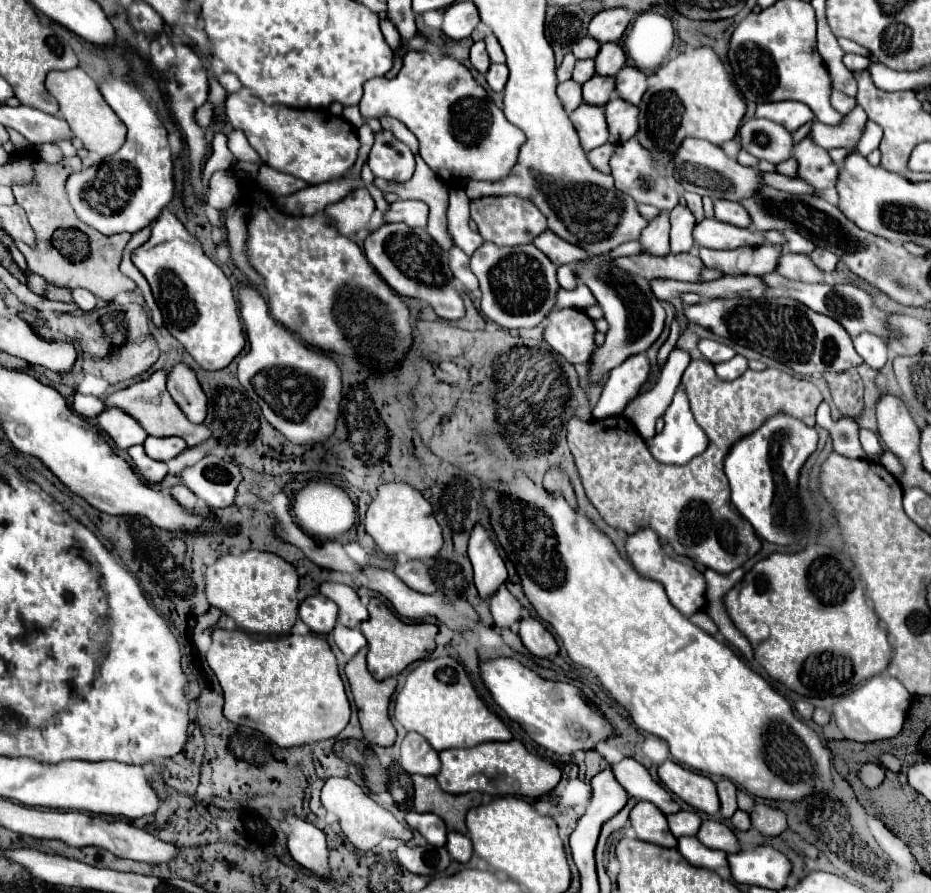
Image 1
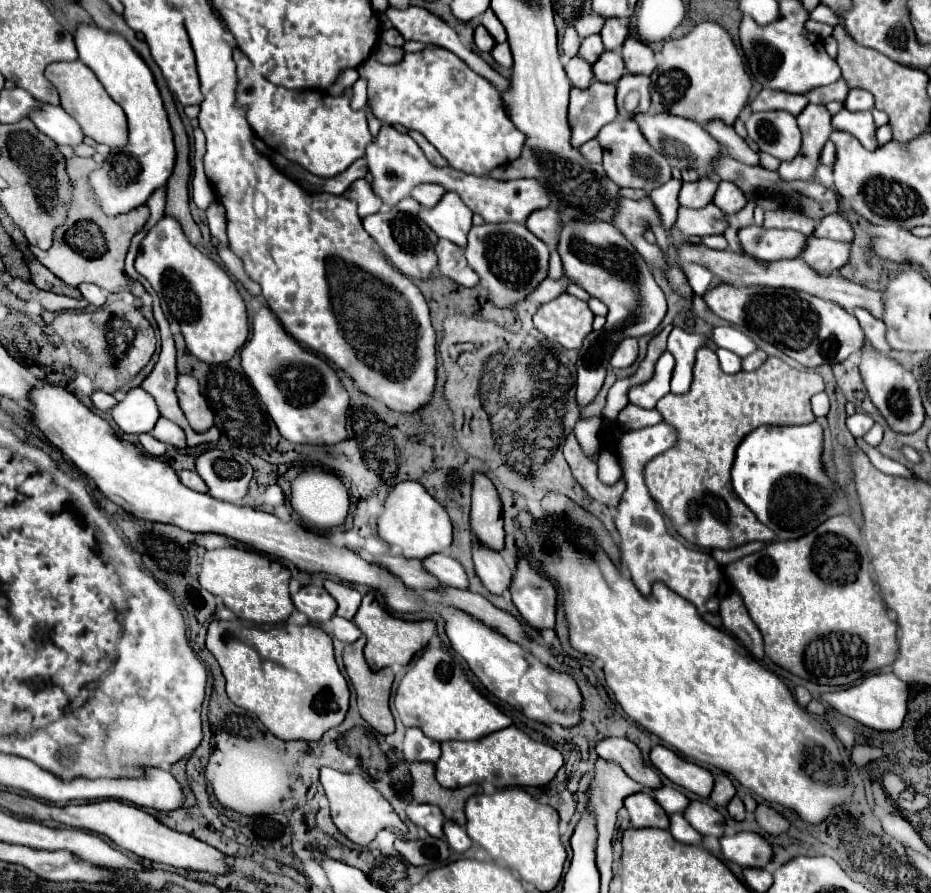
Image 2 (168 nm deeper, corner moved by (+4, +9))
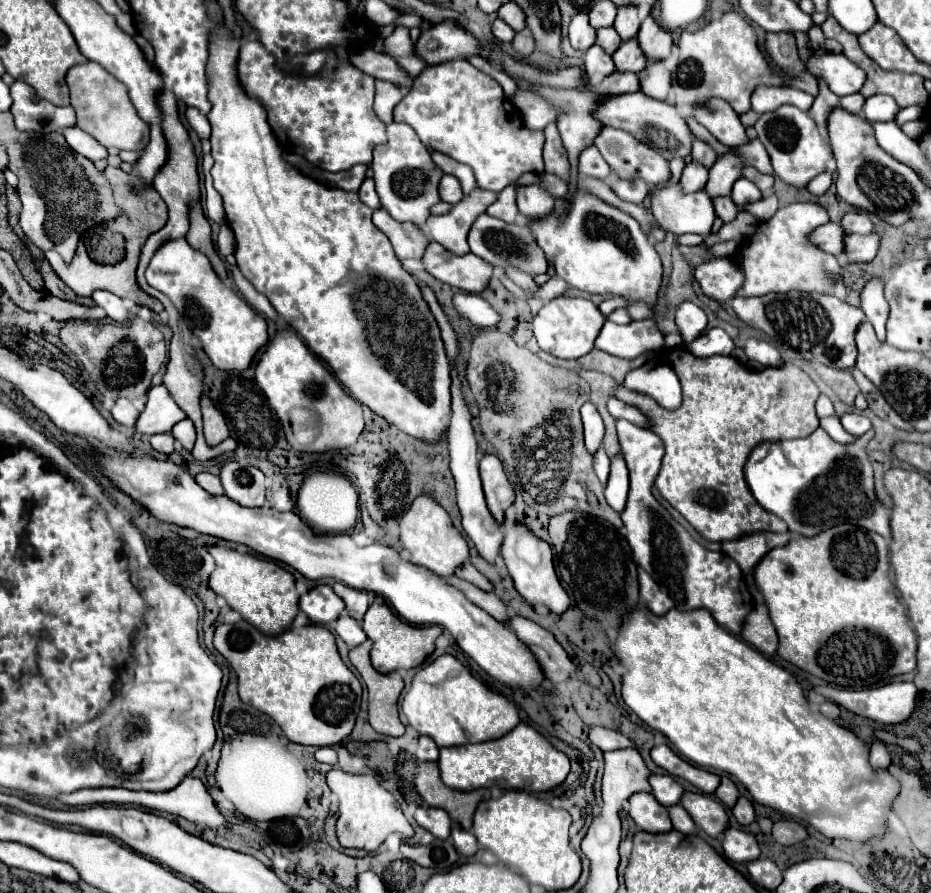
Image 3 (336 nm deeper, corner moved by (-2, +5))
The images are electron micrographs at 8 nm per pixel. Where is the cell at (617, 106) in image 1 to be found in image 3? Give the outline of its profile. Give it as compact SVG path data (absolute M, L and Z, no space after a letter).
M650 62L640 76L640 92L656 100L666 100L670 90L670 72L664 68L664 62Z

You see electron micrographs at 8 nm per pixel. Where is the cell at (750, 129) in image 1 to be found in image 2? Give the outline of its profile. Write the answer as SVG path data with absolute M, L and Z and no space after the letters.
M754 112L746 120L746 130L762 152L782 162L794 160L800 152L802 134L796 124L796 116L790 112Z

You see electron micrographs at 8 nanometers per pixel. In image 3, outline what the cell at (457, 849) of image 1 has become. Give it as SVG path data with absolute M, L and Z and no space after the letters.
M454 824L452 826L452 840L454 840L454 846L460 854L464 856L474 856L476 850L478 850L478 842L476 842L476 836L472 832L466 832L462 826Z

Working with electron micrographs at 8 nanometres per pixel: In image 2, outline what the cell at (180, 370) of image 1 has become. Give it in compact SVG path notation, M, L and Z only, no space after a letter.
M180 376L176 392L178 392L178 400L182 404L182 410L190 422L190 426L194 428L194 432L210 430L214 426L214 414L208 408L204 396L200 394L198 380L192 376Z

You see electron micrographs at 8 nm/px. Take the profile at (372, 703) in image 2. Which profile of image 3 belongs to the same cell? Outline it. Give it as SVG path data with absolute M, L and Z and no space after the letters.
M372 640L350 650L350 662L368 686L368 720L370 726L386 736L402 736L404 724L398 718L398 696L404 688L402 676L398 672L380 674L370 664Z

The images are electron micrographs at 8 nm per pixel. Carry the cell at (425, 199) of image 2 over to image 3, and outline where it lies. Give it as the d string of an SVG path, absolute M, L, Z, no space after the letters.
M448 174L442 176L438 192L440 192L440 200L444 200L448 204L456 204L464 196L462 188L460 188L460 182L454 176L448 176Z

